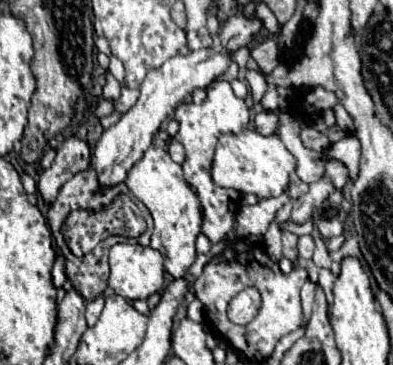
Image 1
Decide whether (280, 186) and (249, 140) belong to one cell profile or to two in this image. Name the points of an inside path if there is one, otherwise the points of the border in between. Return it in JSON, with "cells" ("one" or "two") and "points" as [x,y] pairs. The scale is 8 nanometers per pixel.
{"cells":"one","points":[[272,177]]}

